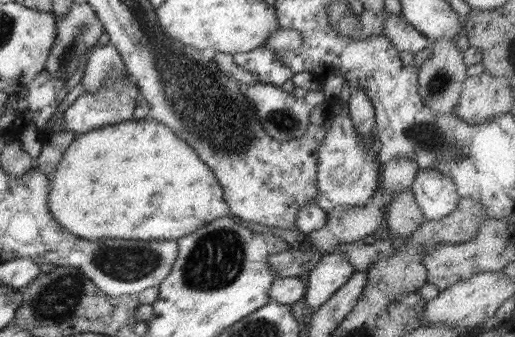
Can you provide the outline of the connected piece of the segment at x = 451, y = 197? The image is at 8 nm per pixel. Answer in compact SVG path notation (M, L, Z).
M423 169L417 173L411 192L427 221L439 221L455 211L460 195L455 183L439 170Z

